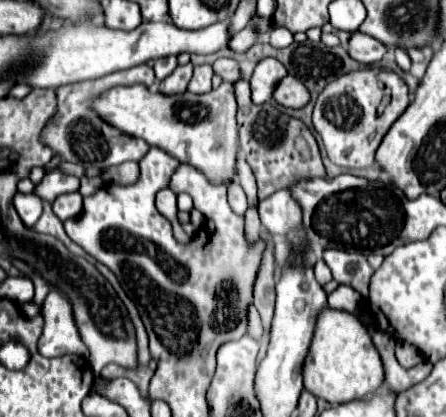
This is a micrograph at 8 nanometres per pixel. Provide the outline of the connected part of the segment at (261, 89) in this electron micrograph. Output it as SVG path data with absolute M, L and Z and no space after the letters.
M266 58L256 64L254 74L250 78L252 88L252 102L254 104L266 104L272 100L276 84L286 76L286 68L276 58Z

